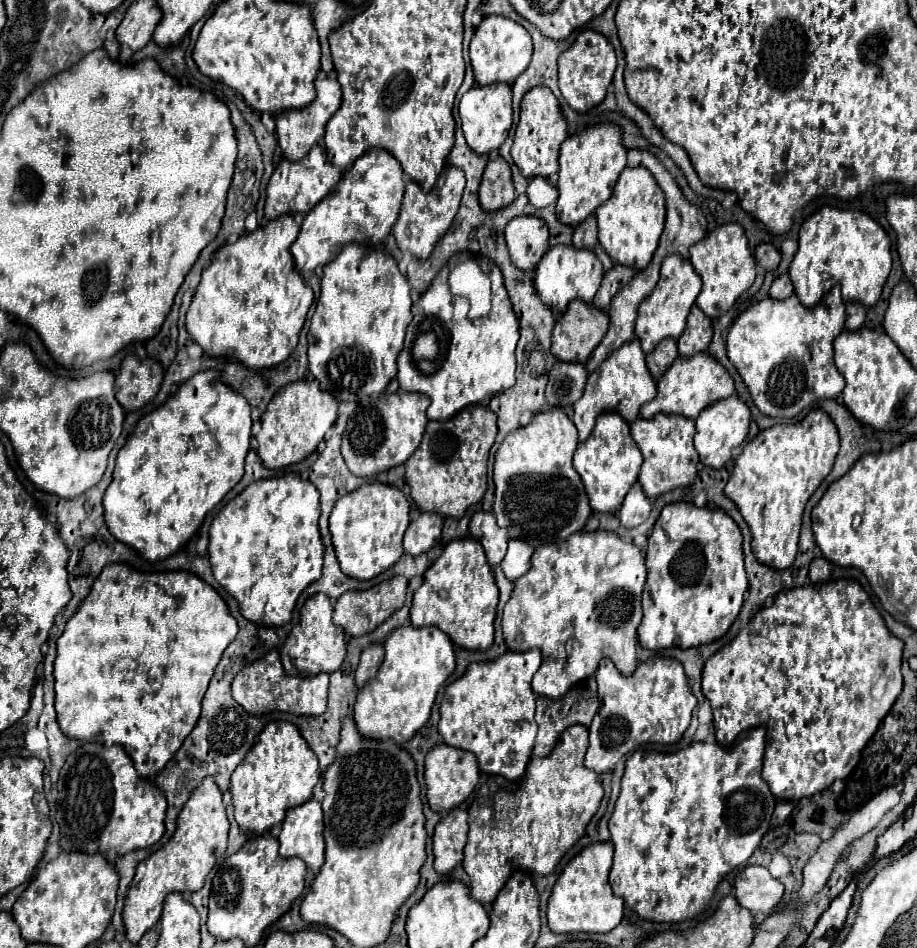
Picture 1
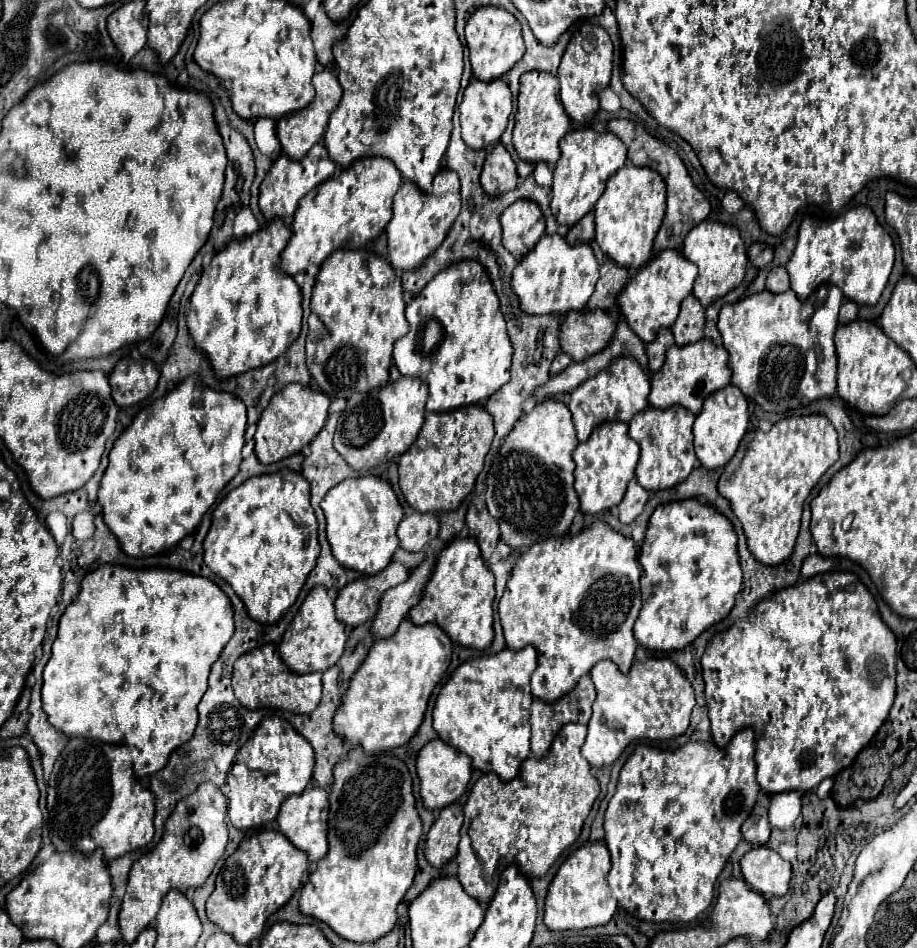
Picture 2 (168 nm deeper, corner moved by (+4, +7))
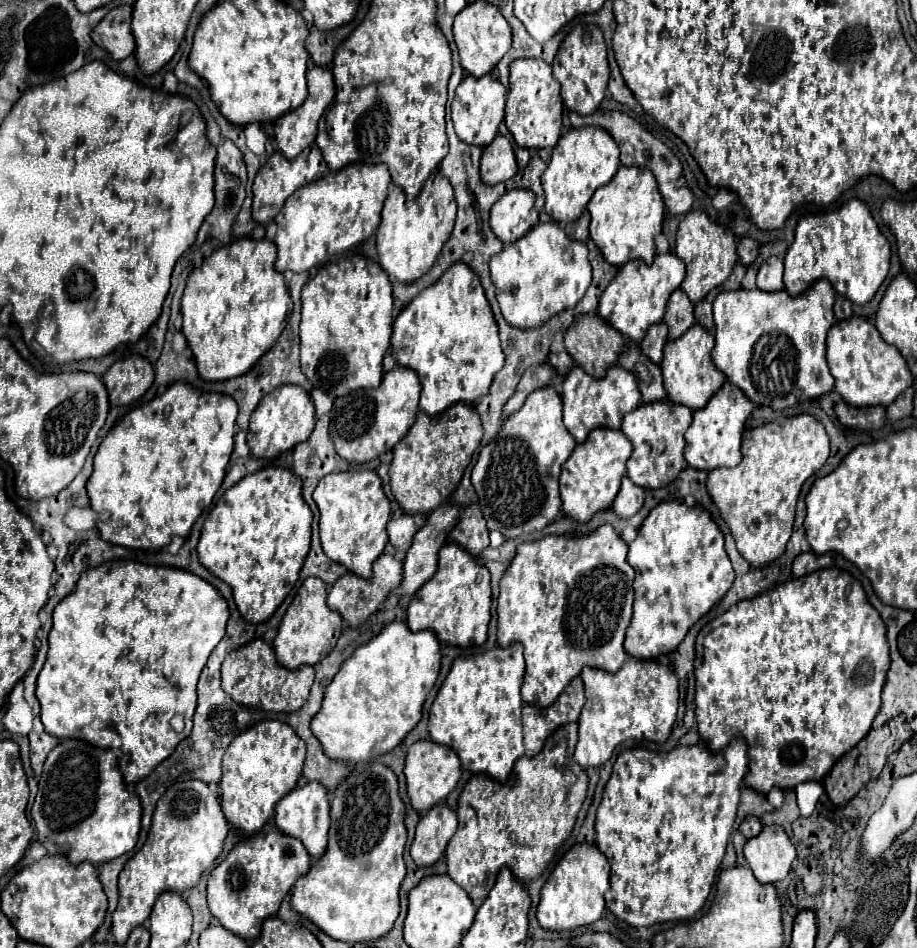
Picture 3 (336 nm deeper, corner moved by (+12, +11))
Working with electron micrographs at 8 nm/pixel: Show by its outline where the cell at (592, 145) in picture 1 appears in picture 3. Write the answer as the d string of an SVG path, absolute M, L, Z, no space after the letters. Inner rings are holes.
M570 129L566 135L560 137L552 151L552 159L548 169L542 173L542 189L546 197L544 211L558 223L576 221L582 211L586 209L588 201L592 199L594 191L614 177L620 167L620 153L616 149L616 141L604 133L604 129Z

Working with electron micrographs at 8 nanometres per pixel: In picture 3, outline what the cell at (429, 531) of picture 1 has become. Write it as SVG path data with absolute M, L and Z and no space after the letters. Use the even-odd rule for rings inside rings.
M402 515L388 523L388 539L392 547L400 553L408 551L412 545L414 533L426 523L424 515Z

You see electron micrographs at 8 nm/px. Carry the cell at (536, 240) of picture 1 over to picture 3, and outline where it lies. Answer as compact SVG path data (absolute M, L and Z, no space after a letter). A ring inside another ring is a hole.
M512 189L494 203L490 211L490 227L504 245L518 241L538 225L534 201L536 195L532 191Z

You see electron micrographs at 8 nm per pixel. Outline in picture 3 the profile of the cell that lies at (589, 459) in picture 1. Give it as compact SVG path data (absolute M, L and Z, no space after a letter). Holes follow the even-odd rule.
M604 427L594 429L588 435L588 441L576 445L568 461L562 465L562 473L560 473L562 513L578 523L586 523L598 511L608 509L620 489L620 479L626 473L626 461L630 453L632 453L632 443L622 431L604 429Z

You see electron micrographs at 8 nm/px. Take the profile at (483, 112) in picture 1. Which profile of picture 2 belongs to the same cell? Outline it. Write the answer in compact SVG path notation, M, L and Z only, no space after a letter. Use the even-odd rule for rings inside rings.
M472 79L460 103L460 123L462 123L464 143L472 149L490 149L500 141L500 135L506 129L510 113L512 113L510 89L504 79L492 79L492 81Z

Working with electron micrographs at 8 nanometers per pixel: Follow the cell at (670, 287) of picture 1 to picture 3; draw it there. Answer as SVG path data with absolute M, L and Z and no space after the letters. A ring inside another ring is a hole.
M672 253L656 255L652 263L646 263L642 259L628 261L624 267L620 267L618 275L612 279L612 285L604 289L598 303L598 317L614 325L630 341L640 343L648 327L654 325L656 321L662 321L668 297L672 295L672 291L680 287L684 277L686 277L684 263Z

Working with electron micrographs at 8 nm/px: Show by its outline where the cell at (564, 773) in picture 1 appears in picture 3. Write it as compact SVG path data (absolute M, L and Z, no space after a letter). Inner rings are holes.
M566 723L552 733L536 757L522 756L514 765L512 775L508 781L496 781L488 775L474 775L460 793L458 799L458 831L448 843L446 849L446 863L448 875L468 893L472 901L486 899L494 879L502 867L508 867L518 881L532 881L542 875L548 867L546 863L552 861L554 851L568 839L572 827L576 823L576 815L586 799L588 777L586 773L576 767L574 761L574 745L578 743L578 725Z

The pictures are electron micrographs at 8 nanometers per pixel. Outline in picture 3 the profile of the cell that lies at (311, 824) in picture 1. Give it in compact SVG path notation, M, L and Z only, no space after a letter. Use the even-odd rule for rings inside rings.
M310 781L302 787L296 787L292 793L280 799L276 805L276 825L280 831L300 839L304 847L308 849L312 859L318 859L328 845L328 829L330 829L330 801L328 791L322 785L316 785L316 781Z

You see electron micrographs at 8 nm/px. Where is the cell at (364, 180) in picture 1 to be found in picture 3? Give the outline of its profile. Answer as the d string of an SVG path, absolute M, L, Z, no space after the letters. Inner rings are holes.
M352 163L338 173L332 175L334 183L326 185L322 179L300 187L292 193L284 207L282 215L286 221L276 217L276 269L284 271L312 271L316 267L326 265L336 255L346 249L366 241L380 223L380 211L386 199L386 191L390 185L390 173L386 165L368 165L368 163Z

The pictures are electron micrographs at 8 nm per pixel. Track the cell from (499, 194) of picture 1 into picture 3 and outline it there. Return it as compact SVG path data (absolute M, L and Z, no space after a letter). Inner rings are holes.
M498 135L488 147L484 147L480 161L480 177L488 185L502 183L512 179L518 171L516 155L510 141L504 135Z

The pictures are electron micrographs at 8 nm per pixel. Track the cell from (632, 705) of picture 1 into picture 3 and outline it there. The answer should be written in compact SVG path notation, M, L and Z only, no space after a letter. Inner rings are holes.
M630 657L618 673L608 673L592 667L582 669L586 703L578 717L578 745L574 761L580 767L604 765L614 749L628 739L646 739L664 743L670 737L678 711L678 677L670 667L658 661L640 661Z

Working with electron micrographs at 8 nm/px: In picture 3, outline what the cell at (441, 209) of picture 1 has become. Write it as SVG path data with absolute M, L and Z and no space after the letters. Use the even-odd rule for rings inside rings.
M434 171L422 193L416 197L416 207L408 207L402 189L390 185L388 197L382 209L382 221L376 231L376 249L378 249L378 263L388 273L388 277L398 283L414 283L422 275L426 275L436 257L440 255L444 243L448 241L456 219L456 201L454 189L446 177Z

